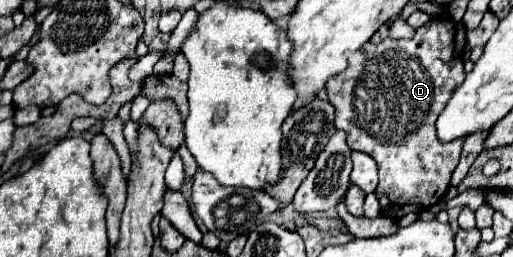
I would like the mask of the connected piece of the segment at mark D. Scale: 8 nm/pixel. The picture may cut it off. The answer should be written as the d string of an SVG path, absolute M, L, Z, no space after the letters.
M432 19L420 29L412 39L384 39L378 45L364 43L348 63L348 69L326 85L328 101L336 109L334 125L336 129L346 131L348 147L352 151L362 151L374 157L380 169L380 183L374 195L380 201L382 215L388 219L402 219L408 213L420 213L430 205L442 201L450 175L460 161L460 151L464 141L454 141L448 145L440 145L436 141L436 117L440 109L444 109L444 101L452 95L452 89L464 81L464 61L462 51L466 47L466 27L458 21L450 19Z

